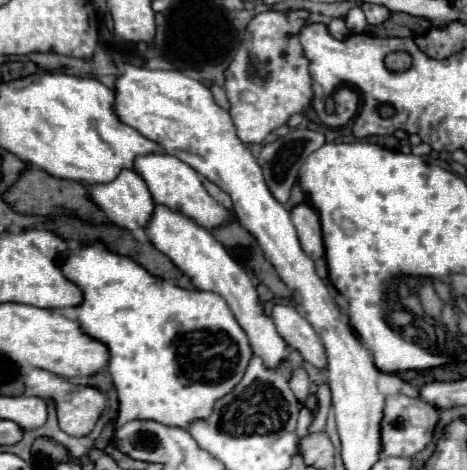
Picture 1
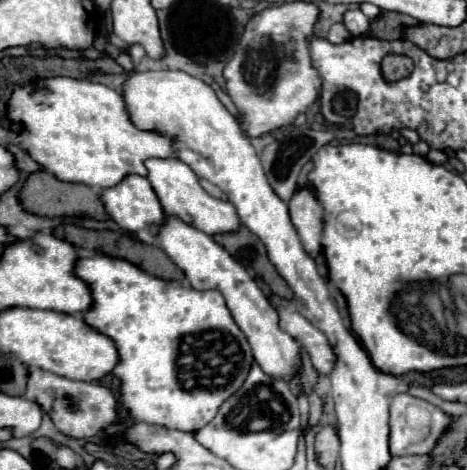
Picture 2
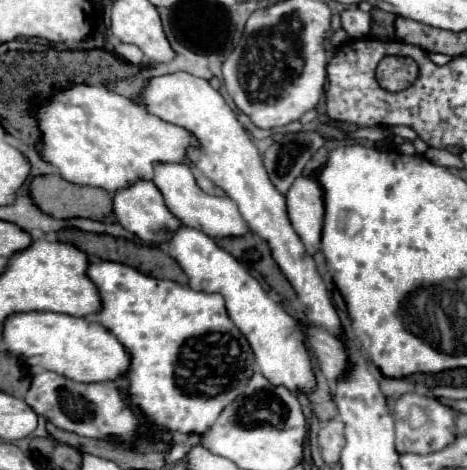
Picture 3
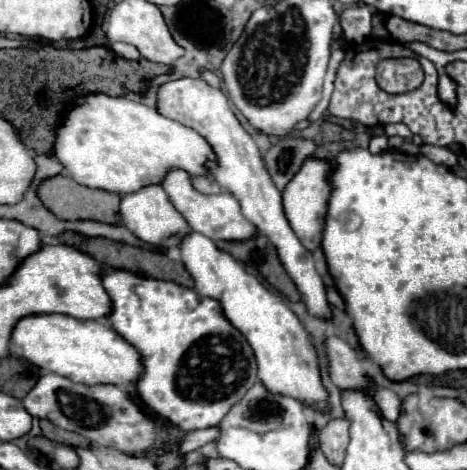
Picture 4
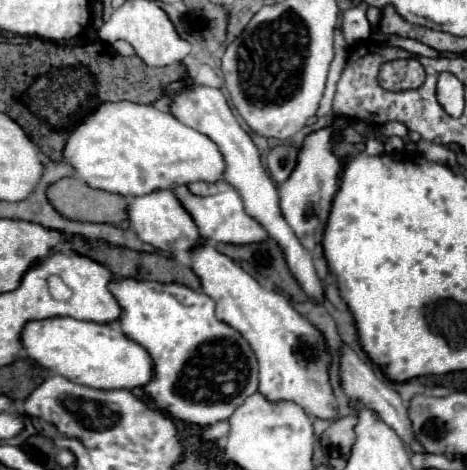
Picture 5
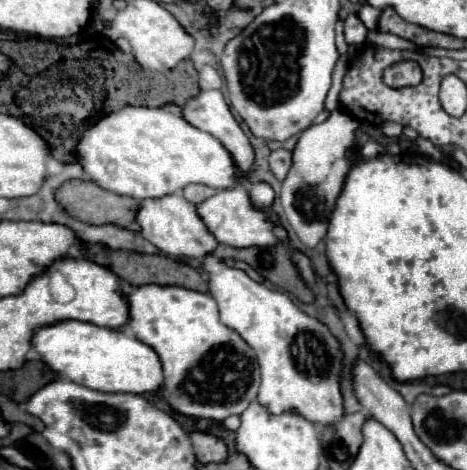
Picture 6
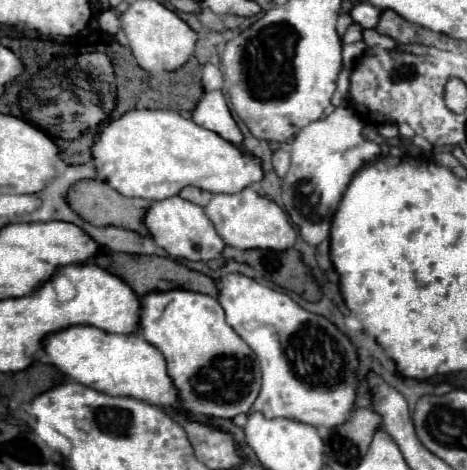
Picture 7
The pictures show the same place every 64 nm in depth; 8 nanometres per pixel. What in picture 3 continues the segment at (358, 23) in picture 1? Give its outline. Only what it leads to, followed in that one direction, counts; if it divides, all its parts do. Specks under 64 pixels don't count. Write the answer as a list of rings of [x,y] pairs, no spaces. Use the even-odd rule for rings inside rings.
[[[360,8],[344,10],[342,12],[342,28],[354,40],[366,38],[370,34],[370,14],[368,12],[362,12]]]

